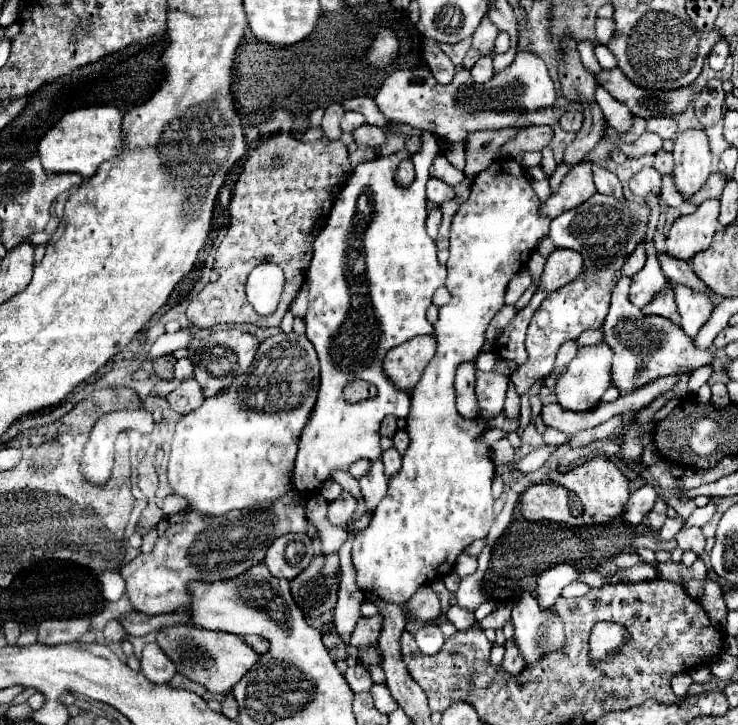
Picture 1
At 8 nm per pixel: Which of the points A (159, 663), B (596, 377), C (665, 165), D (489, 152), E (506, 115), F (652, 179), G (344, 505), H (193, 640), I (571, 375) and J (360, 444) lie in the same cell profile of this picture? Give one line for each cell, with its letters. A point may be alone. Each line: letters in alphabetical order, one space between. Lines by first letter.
A
B I
C
D
E
F
G
H
J

